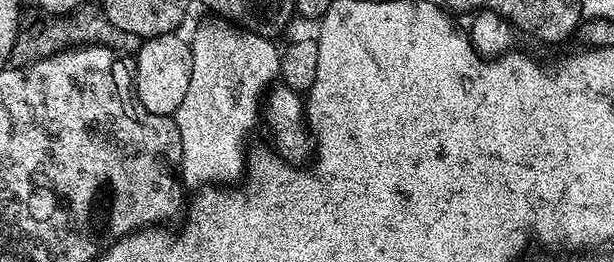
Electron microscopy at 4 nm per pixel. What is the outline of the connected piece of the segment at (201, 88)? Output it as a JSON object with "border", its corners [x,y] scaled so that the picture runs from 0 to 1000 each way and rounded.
{"border":[[[352,84],[331,92],[314,141],[311,137],[316,225],[311,309],[305,355],[300,359],[298,393],[292,401],[285,435],[295,527],[292,683],[303,718],[308,710],[314,714],[313,721],[379,706],[384,702],[379,695],[386,679],[386,695],[394,679],[402,637],[399,527],[404,523],[412,466],[422,454],[422,412],[427,405],[435,336],[456,279],[458,195],[450,179],[453,168],[446,153],[430,149],[427,134],[412,134],[402,115]]]}

